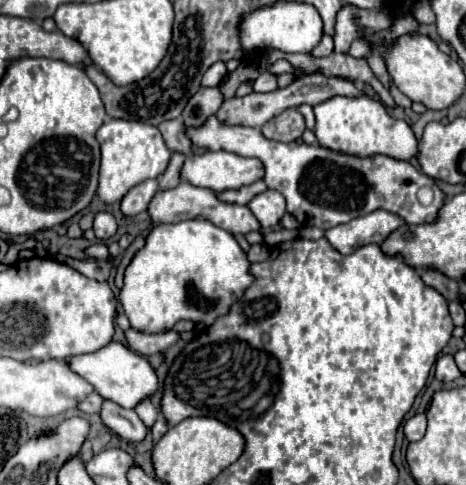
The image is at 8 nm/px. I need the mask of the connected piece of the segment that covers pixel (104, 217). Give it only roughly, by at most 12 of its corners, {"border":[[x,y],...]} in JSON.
{"border":[[98,212],[94,218],[94,234],[108,240],[116,234],[112,214]]}

